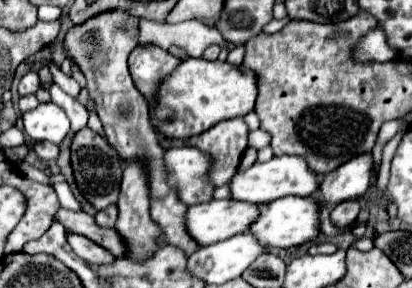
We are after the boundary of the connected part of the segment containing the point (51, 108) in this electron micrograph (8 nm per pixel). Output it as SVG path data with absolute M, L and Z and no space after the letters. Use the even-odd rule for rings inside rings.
M54 102L40 104L38 108L26 112L24 116L24 130L32 140L48 140L60 144L64 136L70 132L70 120L60 106Z

